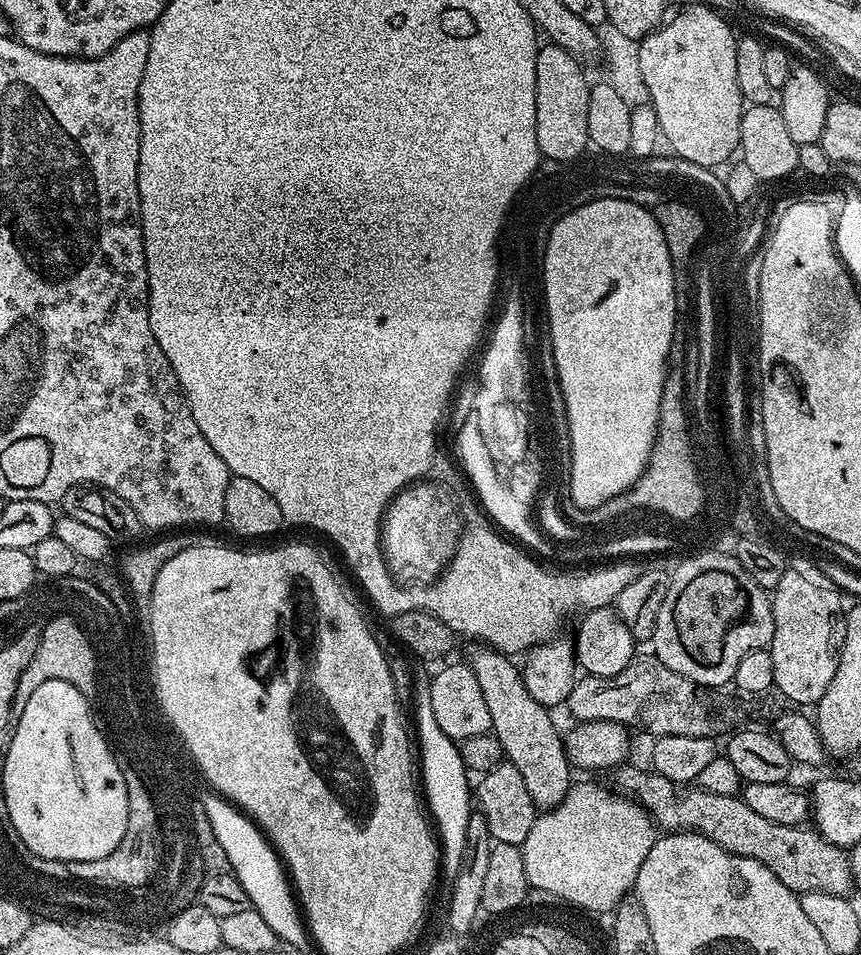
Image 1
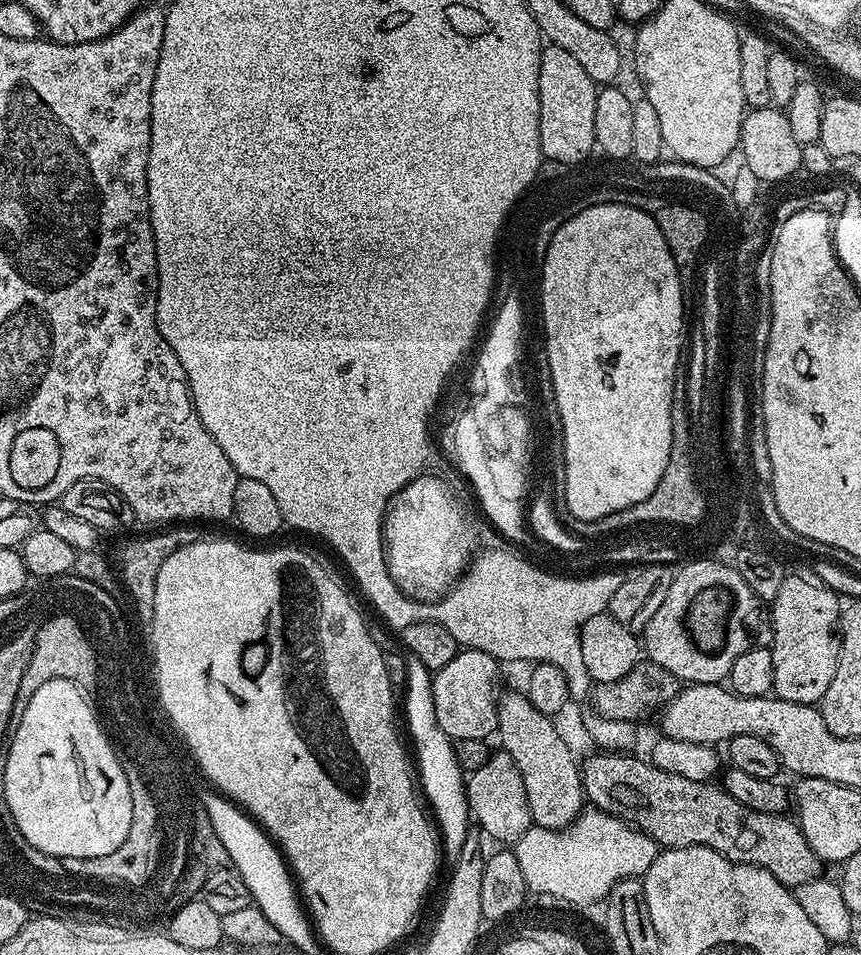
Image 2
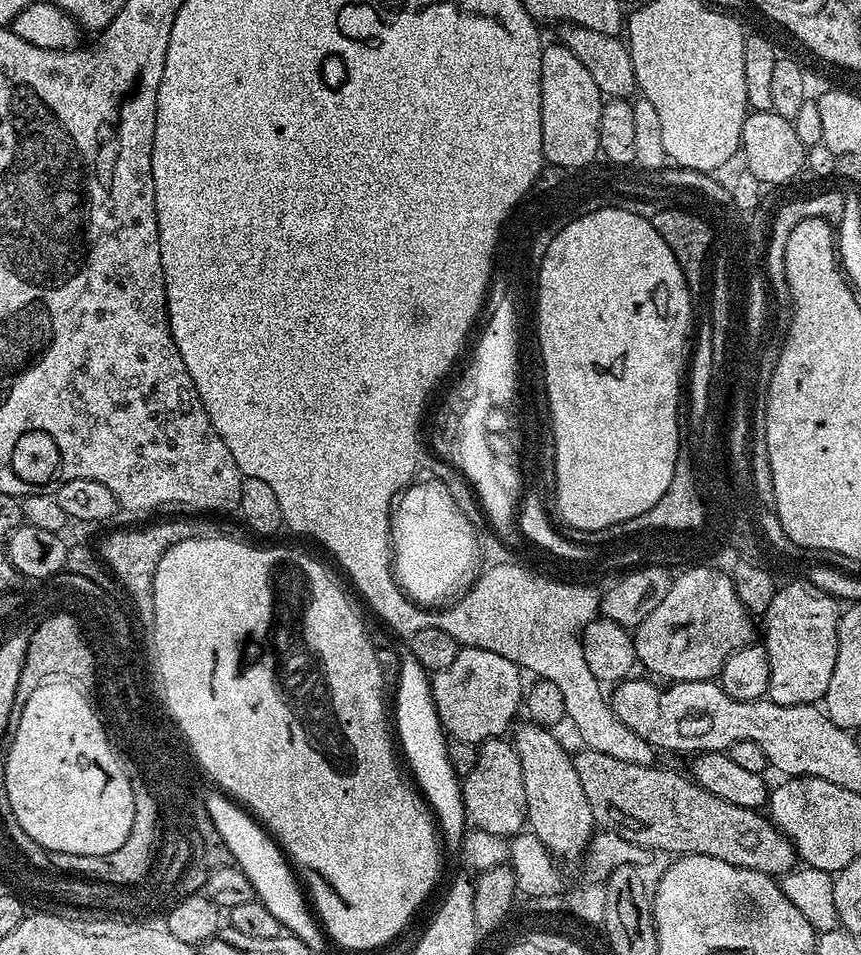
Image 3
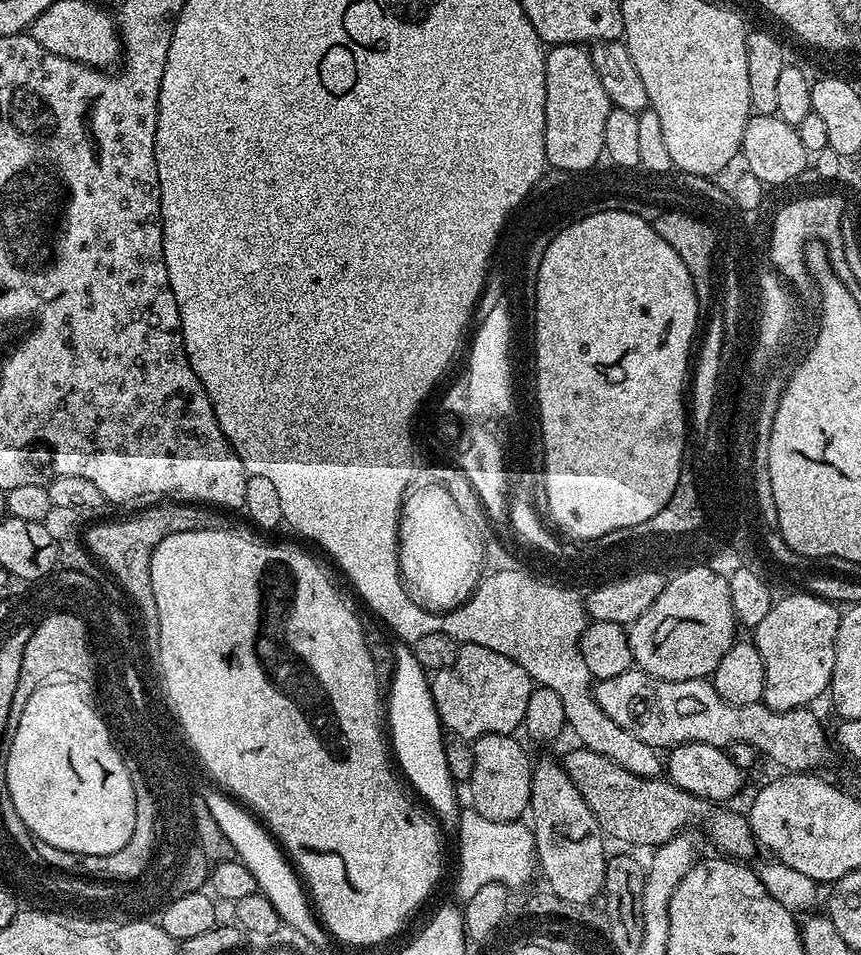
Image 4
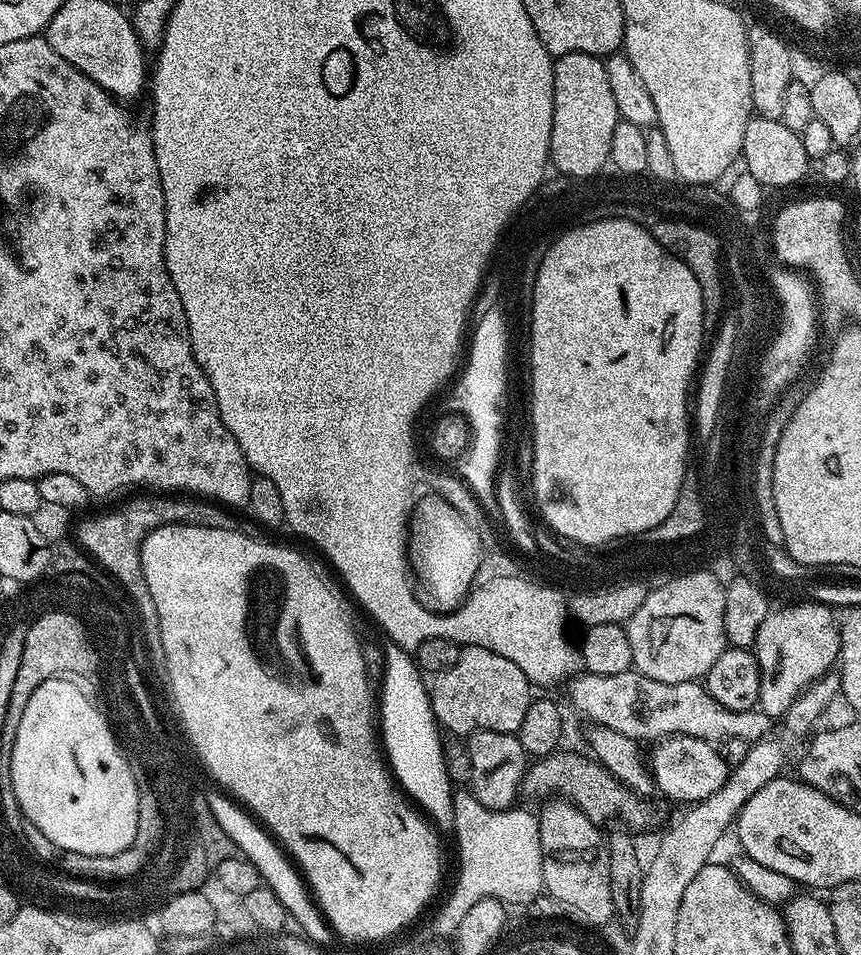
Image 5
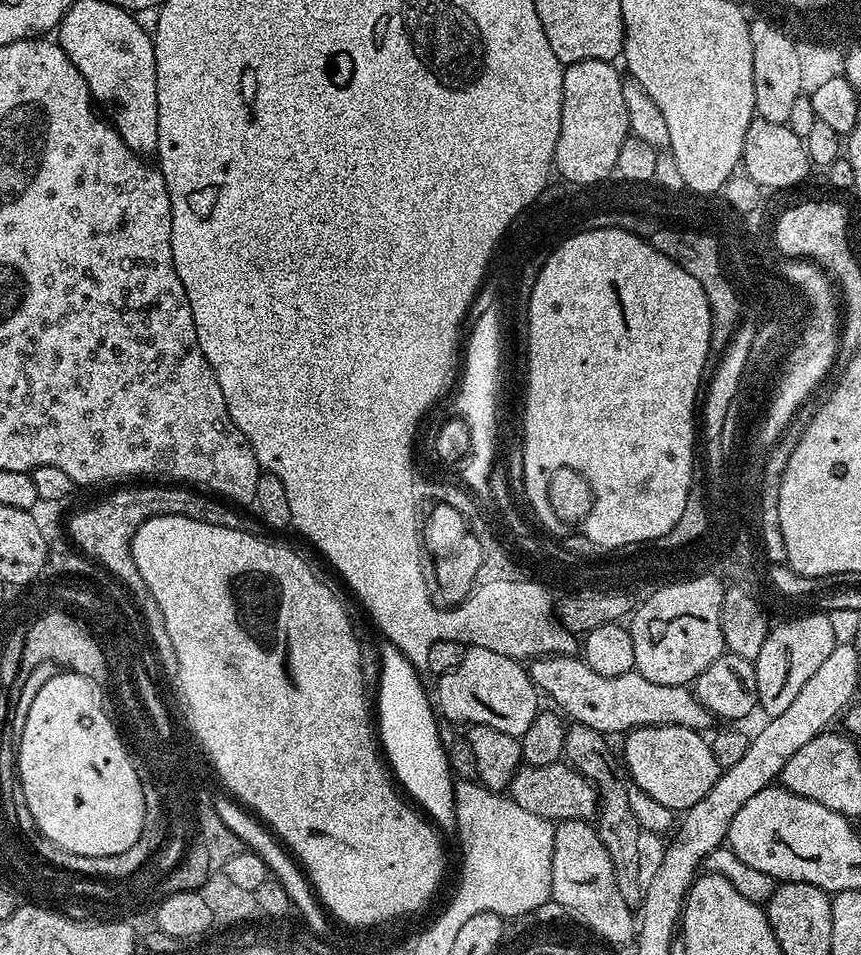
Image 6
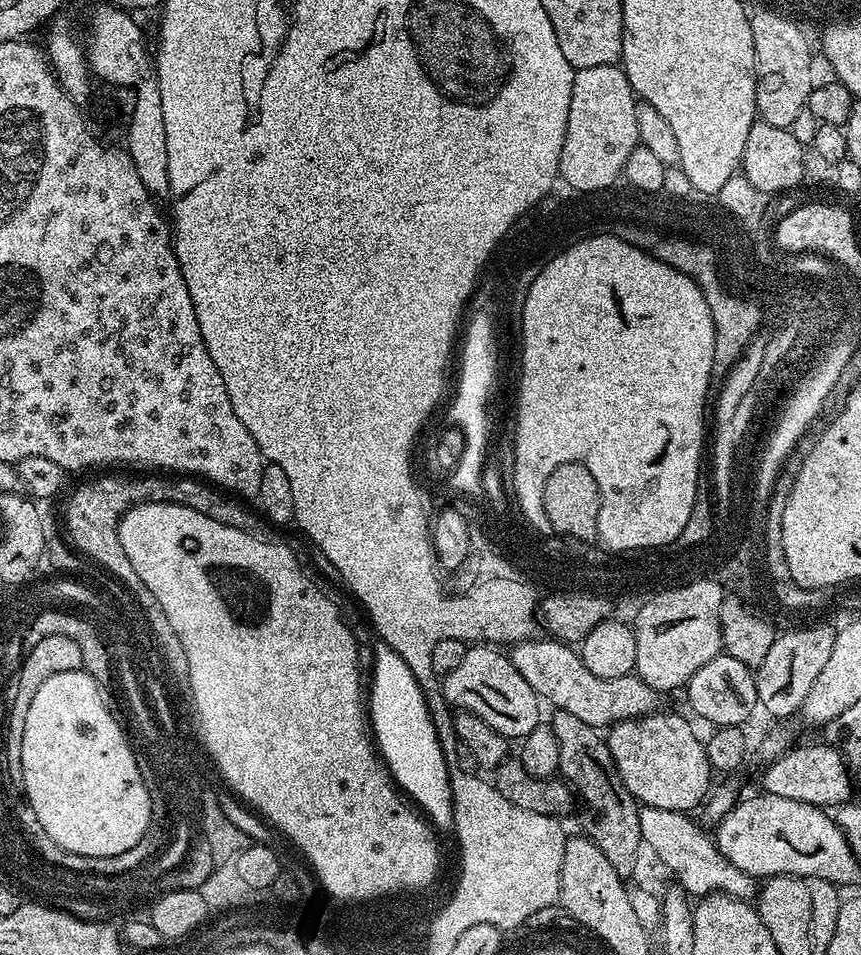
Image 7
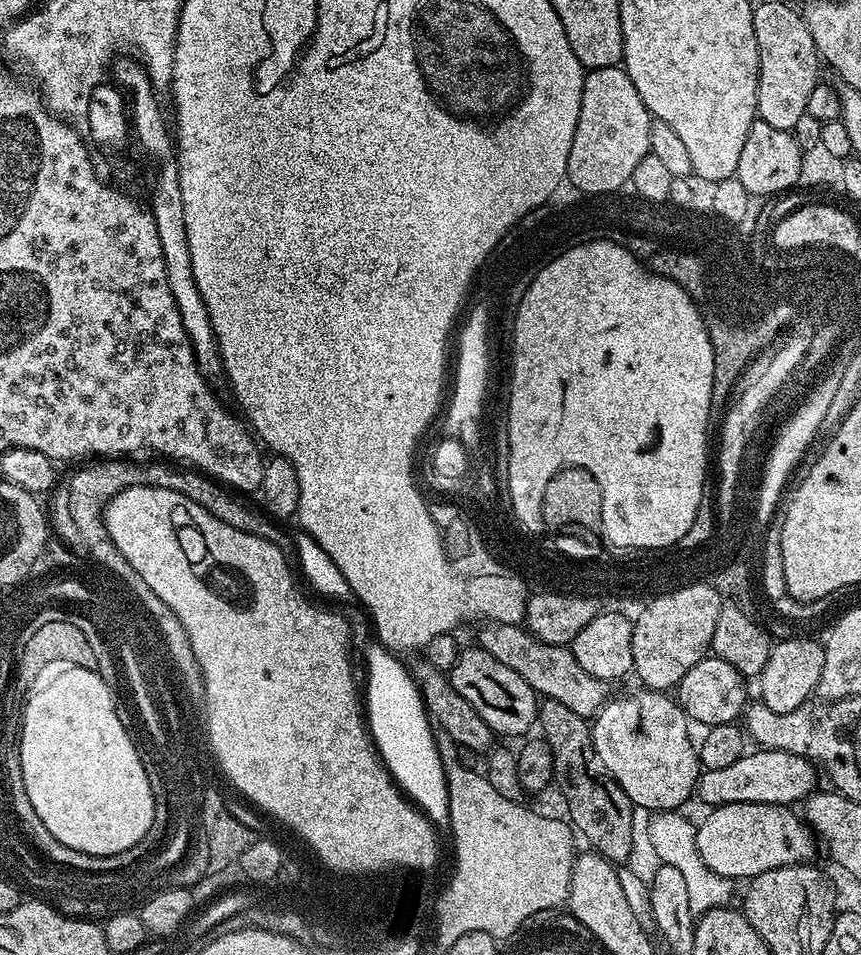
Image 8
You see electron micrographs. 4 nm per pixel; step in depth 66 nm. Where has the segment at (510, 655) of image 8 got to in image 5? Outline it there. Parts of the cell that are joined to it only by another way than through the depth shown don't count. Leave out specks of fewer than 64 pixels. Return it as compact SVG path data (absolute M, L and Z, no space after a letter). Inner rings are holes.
M635 670L609 676L584 672L573 676L567 688L569 702L588 722L616 730L637 742L659 742L674 735L702 738L709 742L726 738L746 738L755 742L765 739L773 731L773 721L766 713L759 710L726 710L726 706L710 698L703 683L694 680L654 682L654 678L646 678L646 674Z

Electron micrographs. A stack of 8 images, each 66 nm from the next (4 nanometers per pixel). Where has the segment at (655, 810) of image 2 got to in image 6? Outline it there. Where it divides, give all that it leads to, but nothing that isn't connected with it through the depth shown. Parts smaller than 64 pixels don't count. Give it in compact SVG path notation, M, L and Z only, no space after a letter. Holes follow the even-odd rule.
M557 762L550 766L538 766L537 768L521 766L512 779L510 797L524 810L549 822L591 821L598 811L596 788L577 768L573 768L567 762Z

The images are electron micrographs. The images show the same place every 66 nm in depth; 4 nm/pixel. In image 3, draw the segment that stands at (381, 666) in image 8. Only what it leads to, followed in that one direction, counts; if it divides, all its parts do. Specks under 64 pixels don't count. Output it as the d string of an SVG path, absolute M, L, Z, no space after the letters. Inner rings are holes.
M405 651L400 658L400 677L394 693L394 732L402 749L403 759L414 777L427 805L434 813L438 832L445 845L455 846L463 836L466 823L464 794L461 781L451 768L446 733L434 706L430 673L419 664L412 652Z

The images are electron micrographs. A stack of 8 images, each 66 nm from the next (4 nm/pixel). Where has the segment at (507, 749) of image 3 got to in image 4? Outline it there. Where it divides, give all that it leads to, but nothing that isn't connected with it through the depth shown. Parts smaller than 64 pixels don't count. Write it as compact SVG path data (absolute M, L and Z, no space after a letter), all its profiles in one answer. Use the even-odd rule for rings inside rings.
M486 734L477 740L471 741L473 752L473 772L466 783L466 789L472 795L470 808L482 817L494 823L510 823L519 821L529 811L528 803L532 793L533 757L528 757L528 752L516 741L512 734Z

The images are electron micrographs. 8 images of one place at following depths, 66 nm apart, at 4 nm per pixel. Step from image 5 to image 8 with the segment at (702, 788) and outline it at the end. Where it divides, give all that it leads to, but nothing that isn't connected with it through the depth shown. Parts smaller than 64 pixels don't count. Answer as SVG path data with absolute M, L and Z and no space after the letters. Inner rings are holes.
M636 686L633 692L613 695L602 705L591 721L594 750L606 766L608 773L622 786L622 790L637 808L646 808L652 814L679 810L694 796L696 782L700 779L701 767L694 736L688 733L688 715L680 709L679 703L667 691Z

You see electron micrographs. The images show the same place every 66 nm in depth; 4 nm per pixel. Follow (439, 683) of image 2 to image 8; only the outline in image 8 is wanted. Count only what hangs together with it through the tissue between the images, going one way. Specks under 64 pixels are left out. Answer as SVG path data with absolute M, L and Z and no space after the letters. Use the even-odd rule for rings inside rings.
M479 646L465 647L457 658L457 664L450 671L450 679L454 690L491 726L493 733L504 736L520 736L528 727L538 720L538 697L535 690L522 678L522 674L514 674L510 666L498 662L494 654L486 654Z

